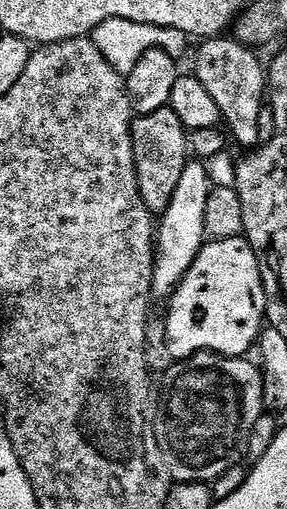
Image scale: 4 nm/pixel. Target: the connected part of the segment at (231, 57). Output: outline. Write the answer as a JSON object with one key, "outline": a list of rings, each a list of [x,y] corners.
{"outline":[[[220,36],[204,41],[195,58],[194,77],[213,96],[213,104],[217,104],[222,121],[227,122],[231,134],[243,146],[255,148],[260,145],[259,117],[263,114],[263,89],[267,86],[267,78],[263,75],[263,66],[254,49],[235,41],[231,36]]]}

